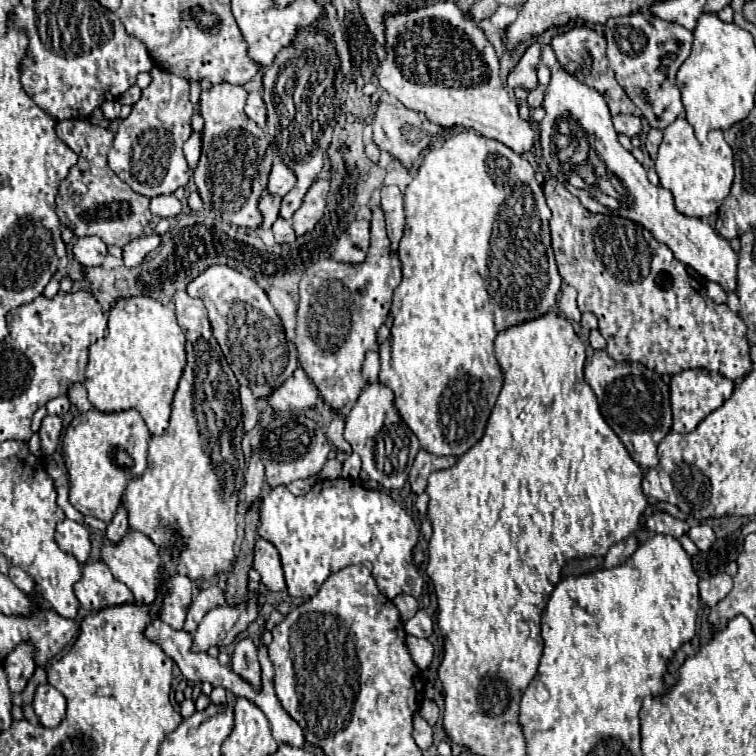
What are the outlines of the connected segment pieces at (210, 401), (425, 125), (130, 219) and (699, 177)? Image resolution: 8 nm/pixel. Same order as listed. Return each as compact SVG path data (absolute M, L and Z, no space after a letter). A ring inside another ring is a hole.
M176 291L172 297L176 305L178 325L186 335L186 355L188 365L180 379L174 403L172 417L166 435L152 437L148 445L148 467L144 475L132 481L126 487L124 507L128 511L130 531L140 531L152 539L164 553L170 555L170 549L178 543L178 551L170 555L174 561L174 569L180 575L194 579L210 579L220 571L230 571L234 563L234 543L236 543L236 509L238 509L238 491L244 487L244 455L240 441L244 437L242 429L242 413L240 413L240 397L238 397L238 381L230 371L218 341L212 337L212 329L208 323L206 307L200 299L190 297L186 291ZM164 527L174 527L178 533L170 533Z
M388 103L378 105L376 119L374 119L372 127L374 127L374 143L378 145L378 149L388 151L406 169L410 169L412 163L418 159L418 155L430 145L432 137L452 133L452 129L444 129L444 127L428 121L428 117L424 113L418 113L418 111L412 111L406 107L392 107Z
M70 119L56 123L58 137L78 155L78 163L60 181L56 195L56 215L62 227L68 227L76 237L98 235L106 245L124 247L138 239L150 223L150 201L138 195L108 167L106 155L112 147L114 133L106 127L94 125L88 119Z
M678 117L670 127L664 129L664 139L656 157L656 173L660 177L660 185L674 195L676 209L688 217L710 217L716 213L730 193L734 167L732 167L732 149L726 143L722 131L710 131L708 143L700 145L694 137L692 125Z

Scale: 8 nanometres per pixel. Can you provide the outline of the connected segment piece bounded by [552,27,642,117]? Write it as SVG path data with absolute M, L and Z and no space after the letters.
M574 27L574 29L554 37L552 49L554 49L556 59L558 59L558 63L564 71L568 71L580 83L596 89L606 99L612 115L626 113L626 115L642 117L642 111L638 107L634 107L630 97L622 91L622 87L618 87L618 83L614 79L614 71L610 71L610 65L608 65L608 59L606 59L606 39L604 39L604 35L598 35L596 31L592 31L588 27Z

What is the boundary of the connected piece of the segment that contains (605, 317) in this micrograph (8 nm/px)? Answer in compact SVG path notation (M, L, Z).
M554 177L546 179L544 195L552 209L550 231L558 271L568 285L576 287L580 311L590 311L598 317L598 329L608 341L606 351L612 359L638 361L658 375L676 375L684 369L700 367L716 371L730 381L746 377L752 369L750 347L746 343L746 323L726 303L716 305L706 295L706 289L688 275L686 265L682 265L664 243L656 241L648 229L630 219L590 213L582 207L580 199Z

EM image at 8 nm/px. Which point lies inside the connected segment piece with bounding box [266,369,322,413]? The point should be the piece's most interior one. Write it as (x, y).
(296, 393)

